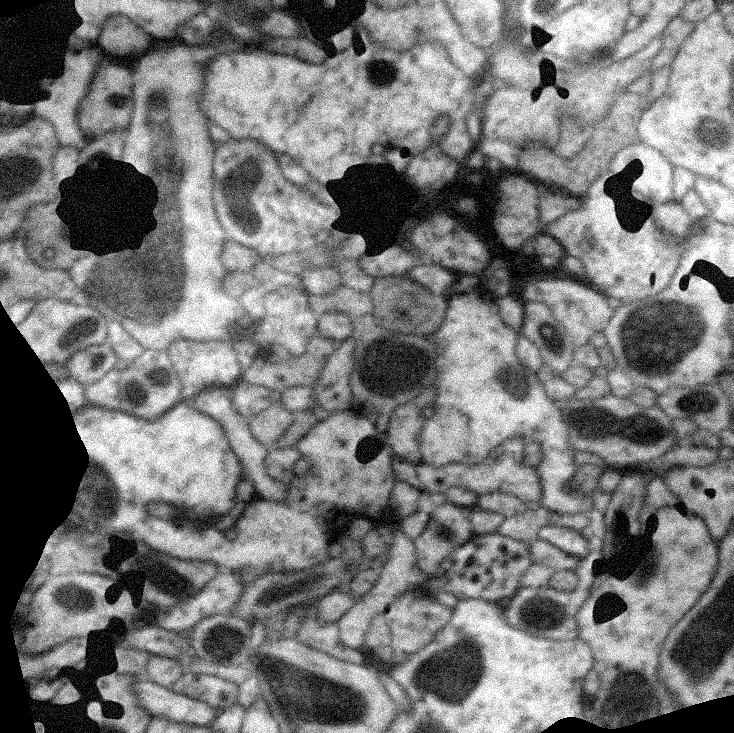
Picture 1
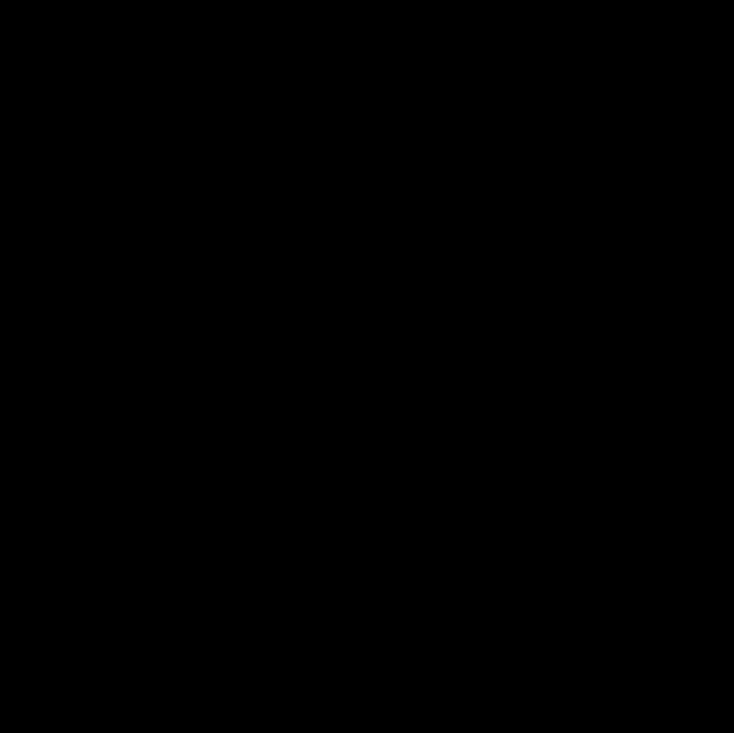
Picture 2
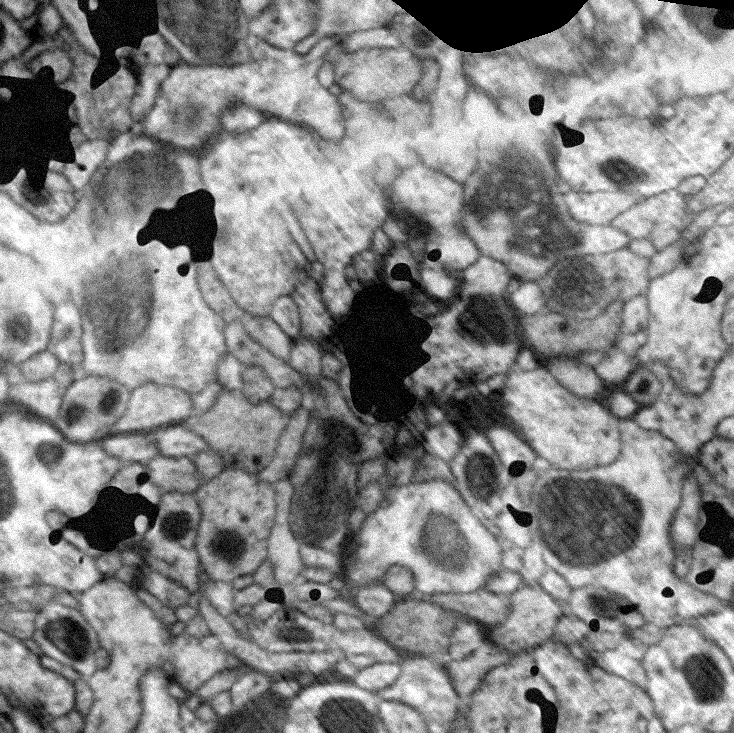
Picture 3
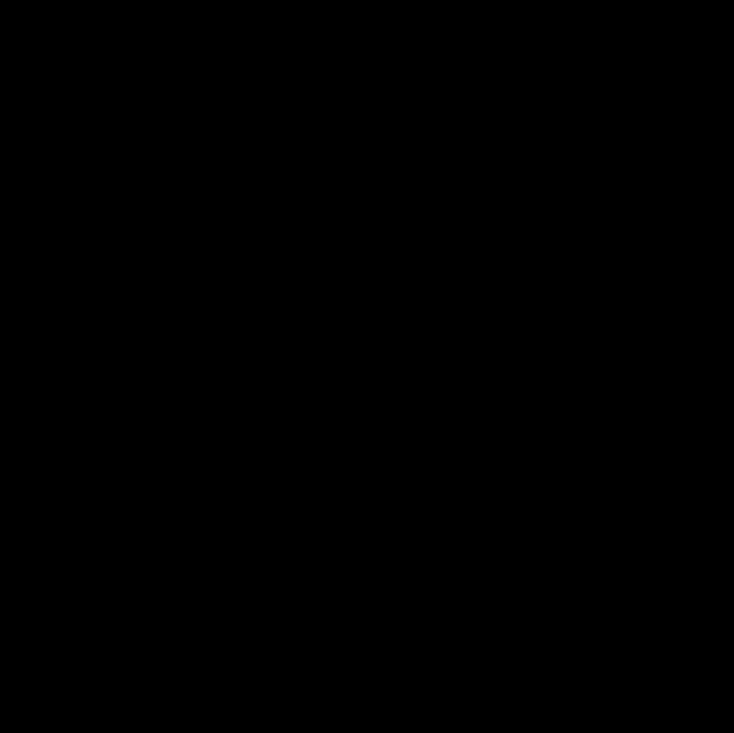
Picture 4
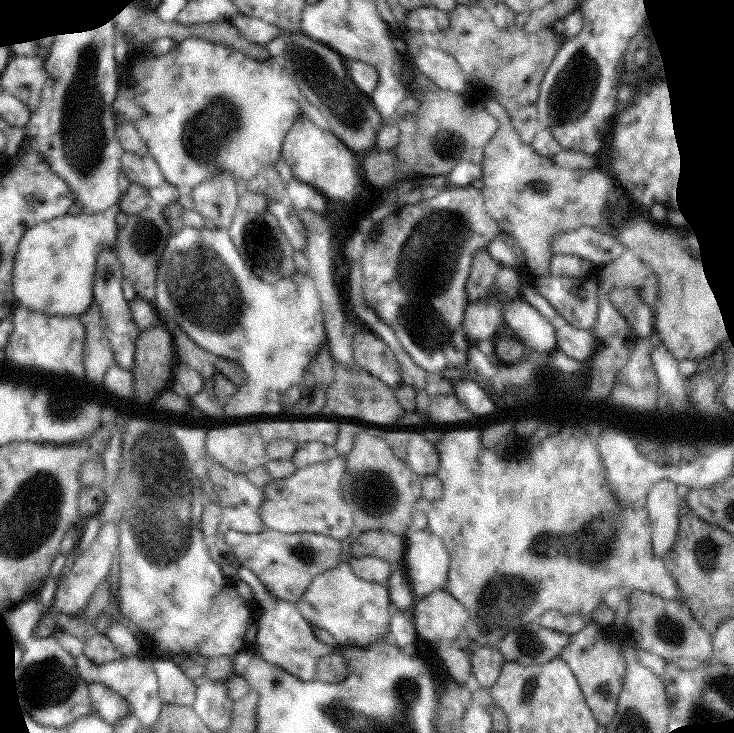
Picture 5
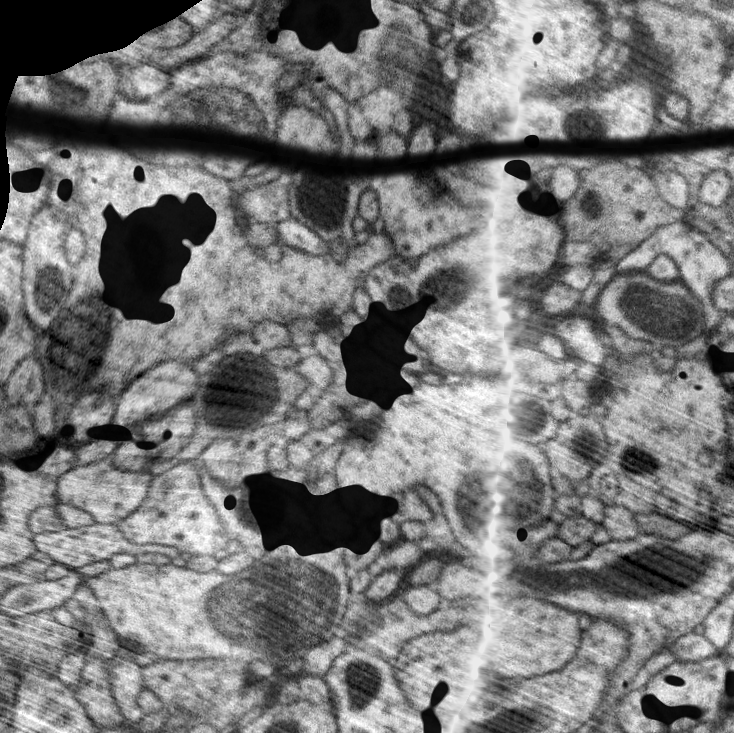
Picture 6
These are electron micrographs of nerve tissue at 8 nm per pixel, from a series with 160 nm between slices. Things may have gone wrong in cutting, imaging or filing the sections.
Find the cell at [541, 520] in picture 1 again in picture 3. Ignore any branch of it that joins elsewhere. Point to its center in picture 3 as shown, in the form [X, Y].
[251, 657]

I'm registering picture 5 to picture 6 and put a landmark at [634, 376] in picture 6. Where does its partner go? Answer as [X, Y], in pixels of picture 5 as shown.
[262, 97]

